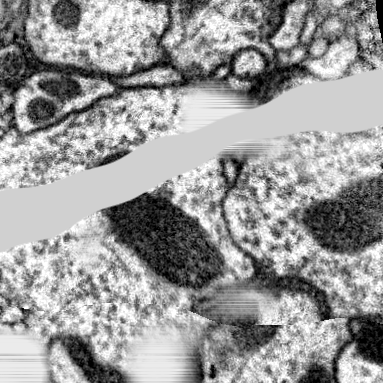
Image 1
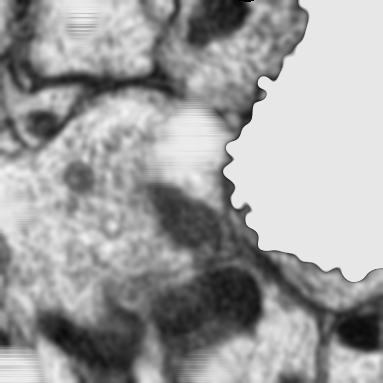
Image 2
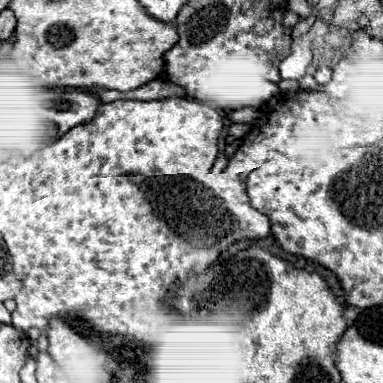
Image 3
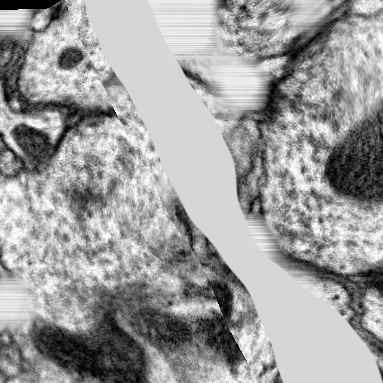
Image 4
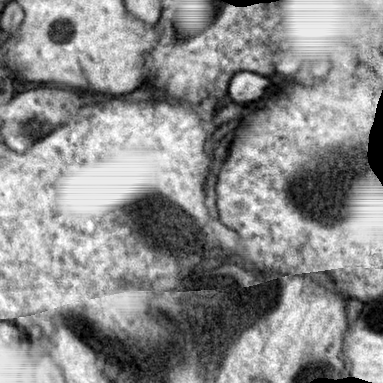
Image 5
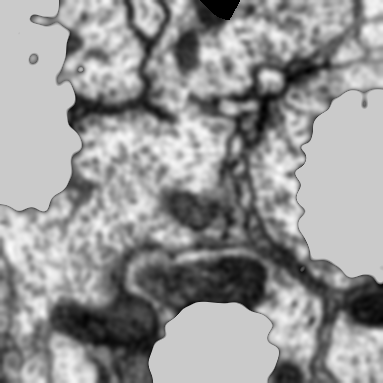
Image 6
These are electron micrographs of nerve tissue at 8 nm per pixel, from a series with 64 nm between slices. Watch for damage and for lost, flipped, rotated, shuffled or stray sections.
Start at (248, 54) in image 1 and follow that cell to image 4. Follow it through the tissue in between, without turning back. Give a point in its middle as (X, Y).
(268, 71)

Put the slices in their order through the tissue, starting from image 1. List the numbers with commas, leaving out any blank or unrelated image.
1, 3, 5, 2, 6, 4

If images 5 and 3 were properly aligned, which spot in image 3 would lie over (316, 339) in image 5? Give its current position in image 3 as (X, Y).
(311, 348)

